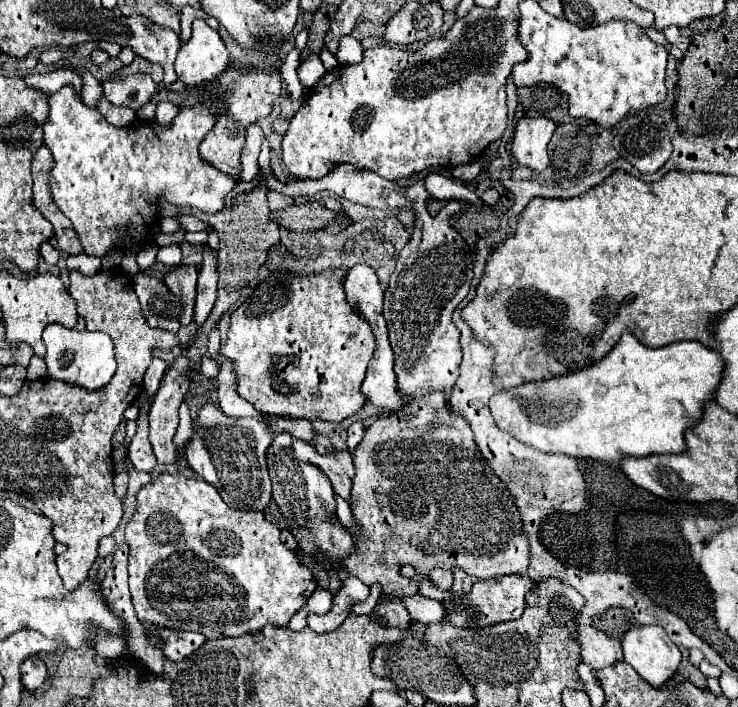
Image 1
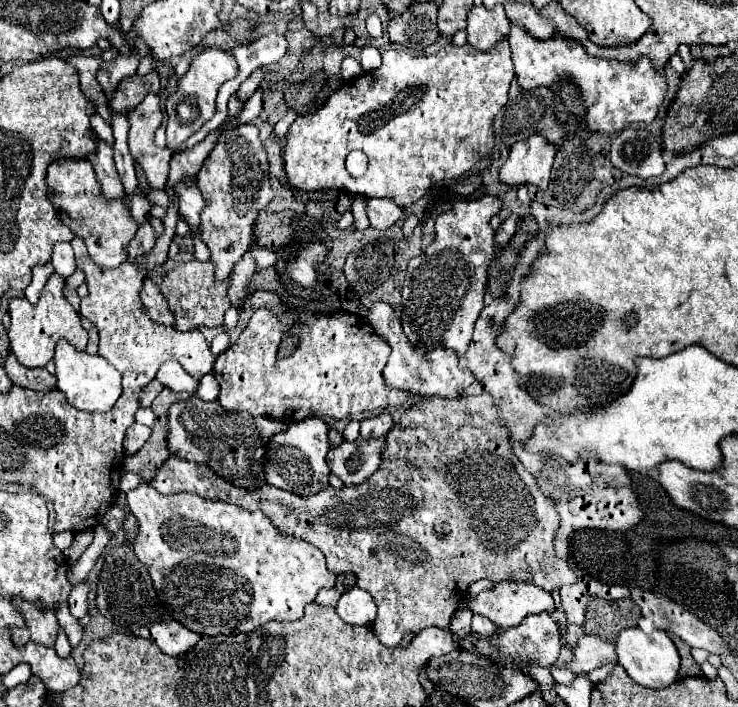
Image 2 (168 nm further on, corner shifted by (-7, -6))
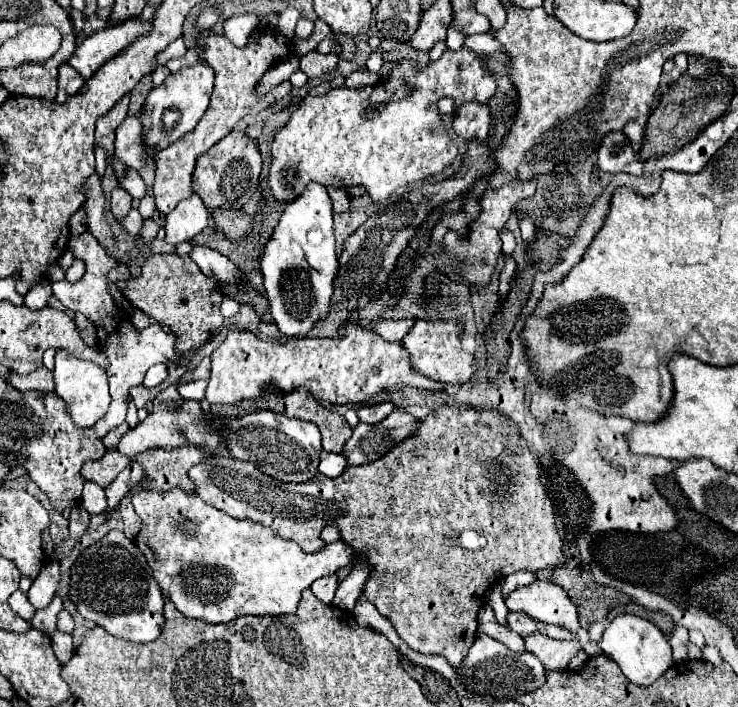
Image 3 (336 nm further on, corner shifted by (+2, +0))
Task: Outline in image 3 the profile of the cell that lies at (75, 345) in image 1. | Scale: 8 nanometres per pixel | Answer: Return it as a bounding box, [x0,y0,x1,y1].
[53,350,111,426]

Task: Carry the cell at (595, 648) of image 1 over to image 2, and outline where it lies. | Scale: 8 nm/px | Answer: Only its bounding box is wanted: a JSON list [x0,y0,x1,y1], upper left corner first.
[566,634,616,674]

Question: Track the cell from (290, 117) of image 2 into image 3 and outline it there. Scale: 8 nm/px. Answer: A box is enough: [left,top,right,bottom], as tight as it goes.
[261,182,337,338]

